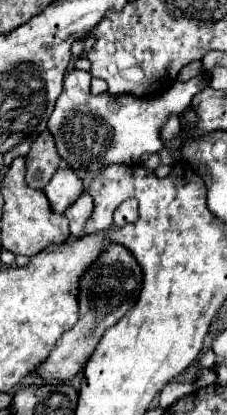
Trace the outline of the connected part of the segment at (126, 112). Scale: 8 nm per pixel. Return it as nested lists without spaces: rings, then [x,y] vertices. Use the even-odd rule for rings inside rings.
[[[68,71],[64,79],[64,91],[58,97],[56,107],[48,119],[48,131],[54,135],[62,159],[72,169],[90,173],[100,171],[102,167],[112,163],[132,165],[138,163],[144,153],[158,153],[164,147],[160,131],[166,125],[168,117],[174,113],[182,113],[192,97],[208,85],[208,79],[204,75],[198,75],[184,83],[174,81],[174,85],[162,95],[138,99],[132,95],[94,95],[90,91],[90,79],[92,75],[88,71]],[[56,127],[60,127],[58,133]]]

